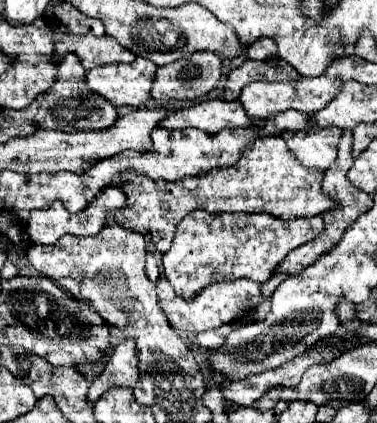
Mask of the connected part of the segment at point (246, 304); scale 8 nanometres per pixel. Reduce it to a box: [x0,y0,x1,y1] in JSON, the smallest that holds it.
[155,278,261,334]

